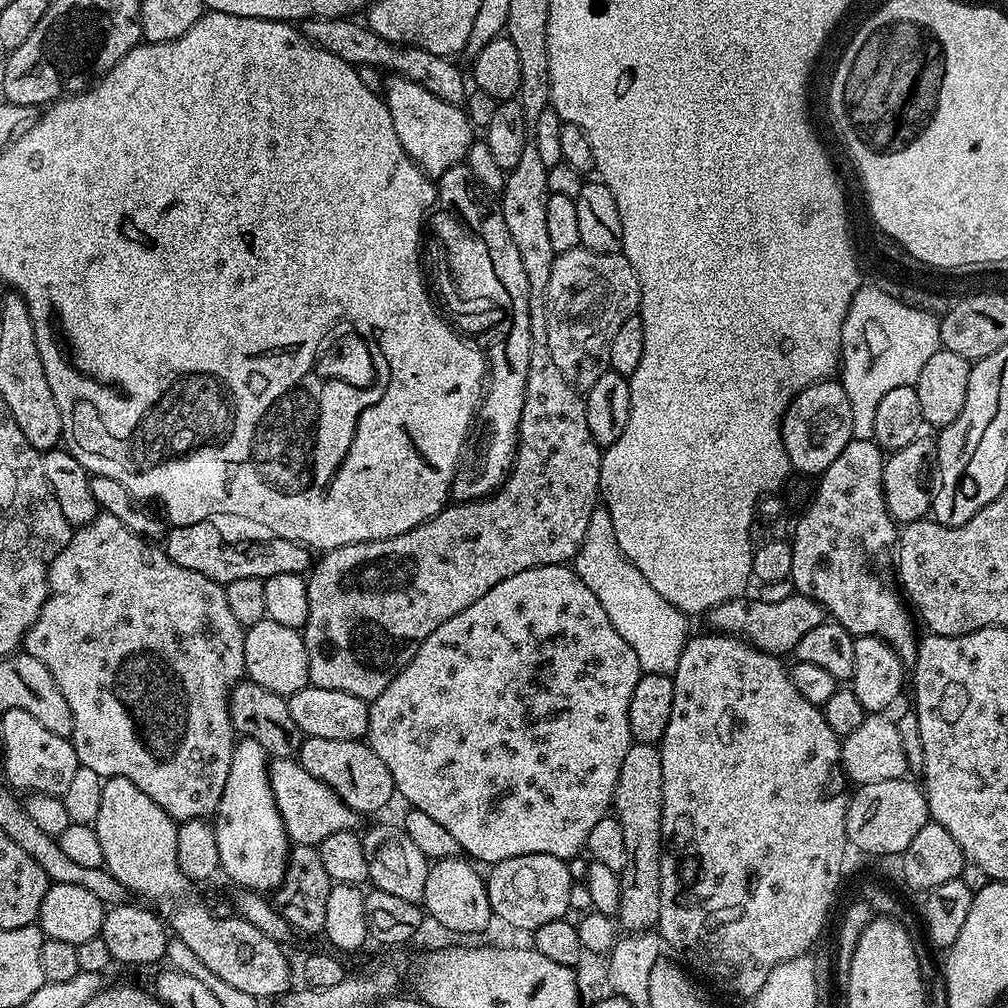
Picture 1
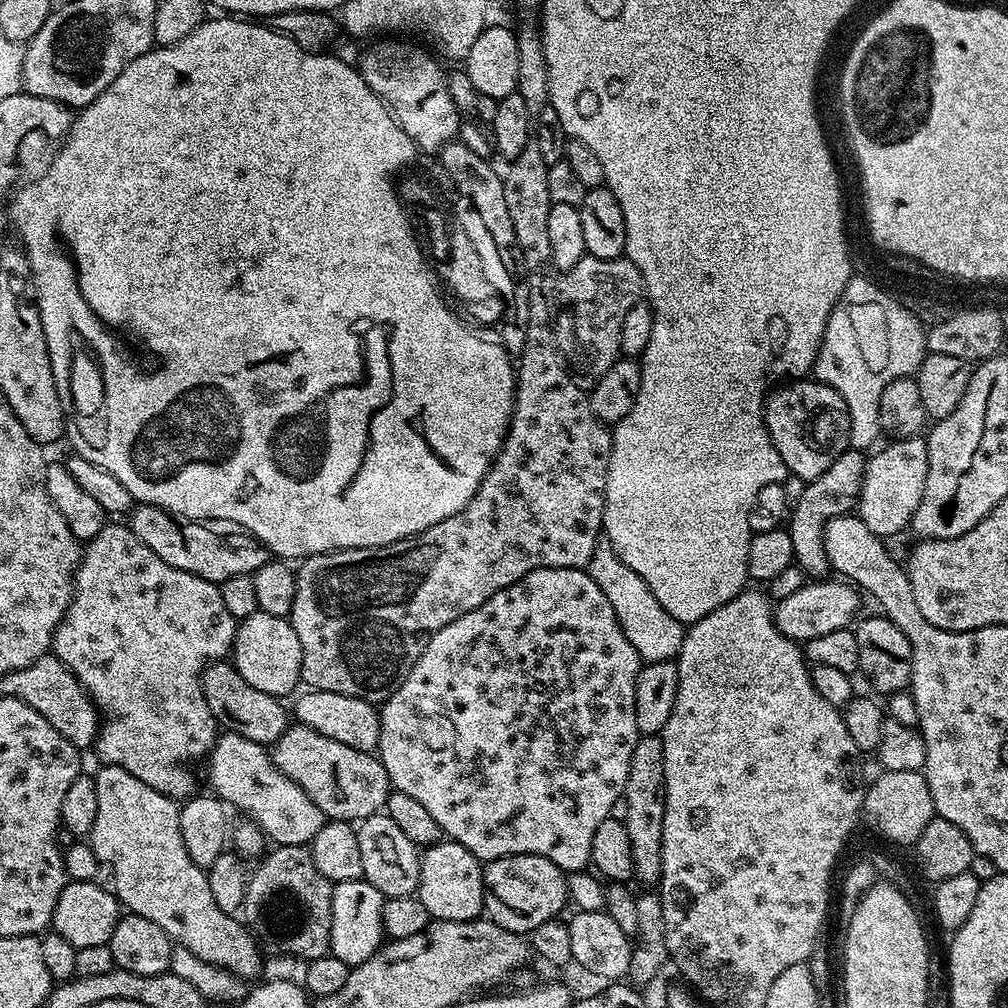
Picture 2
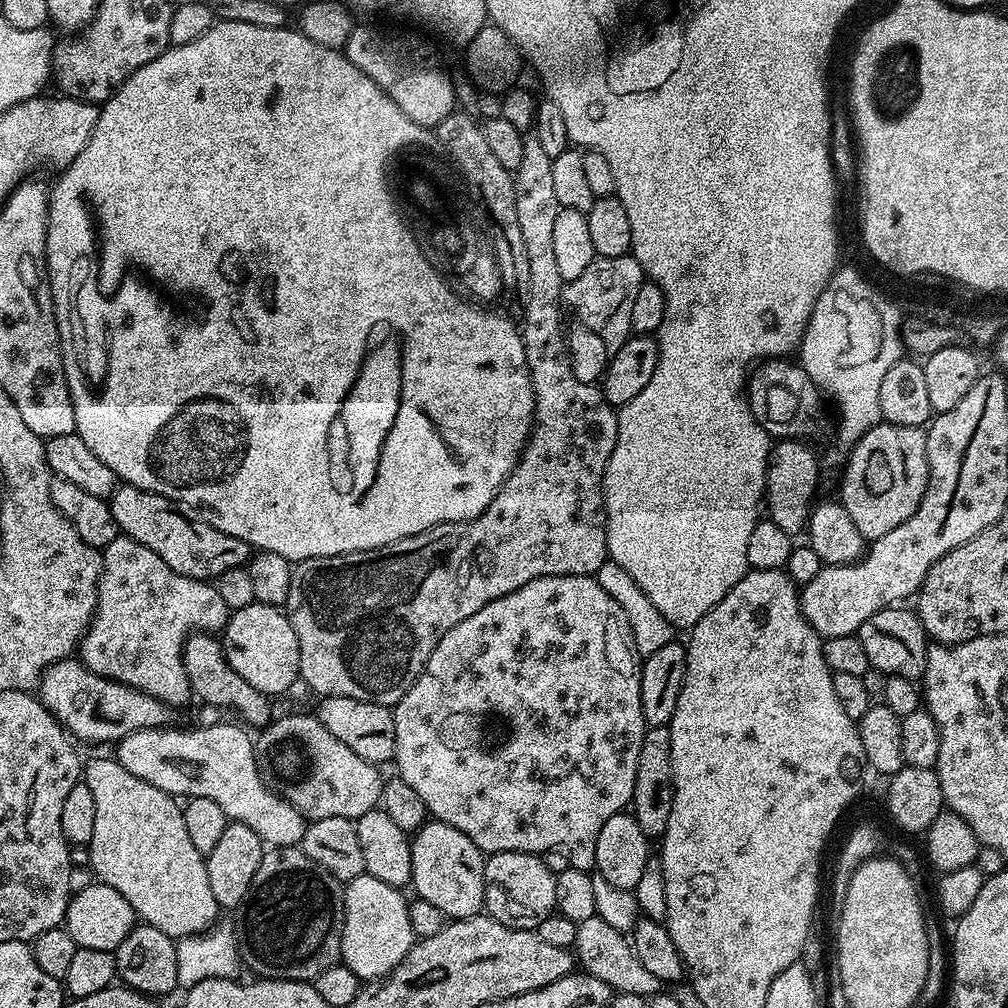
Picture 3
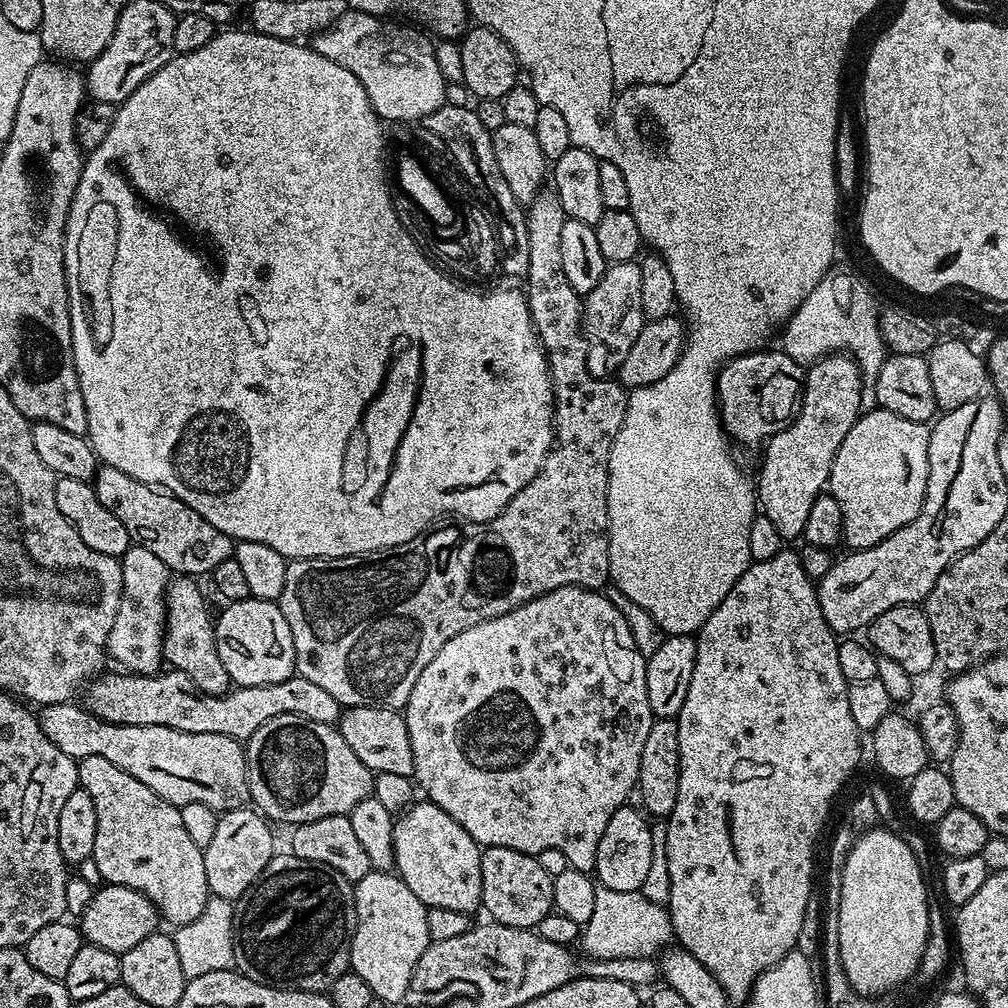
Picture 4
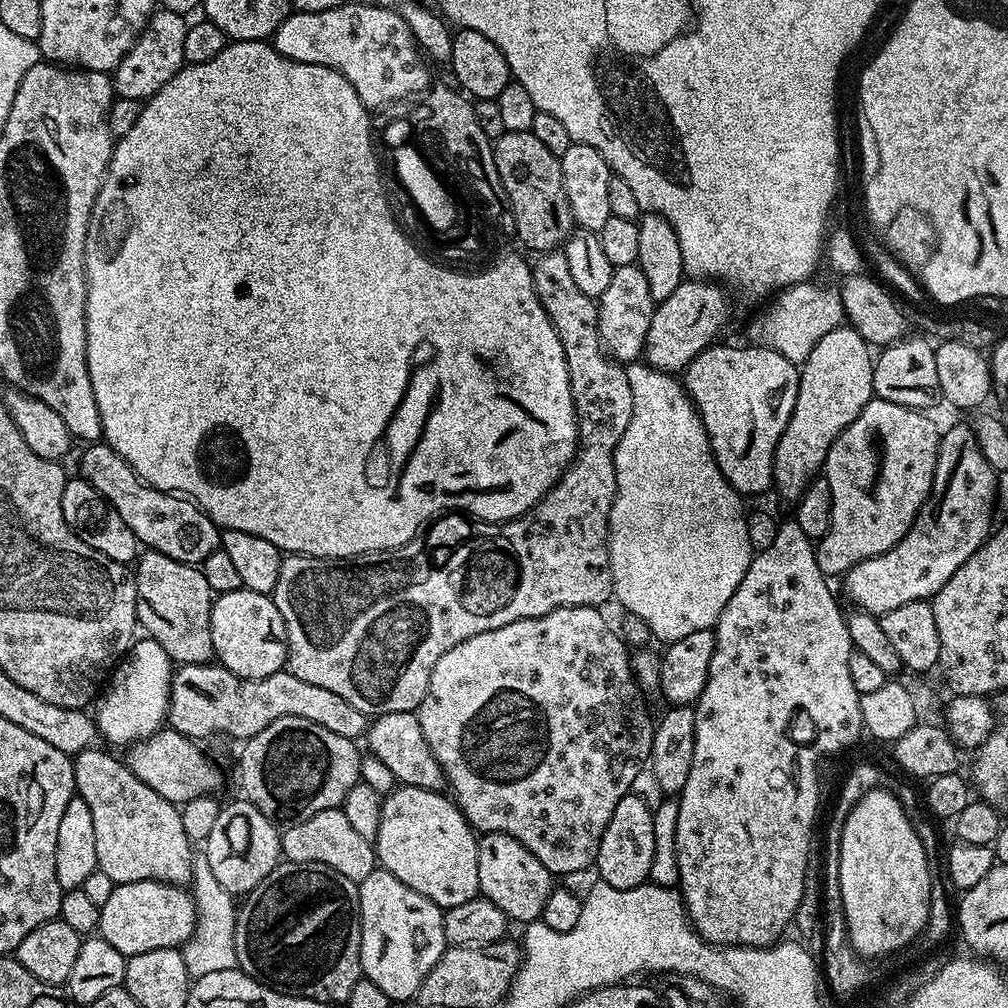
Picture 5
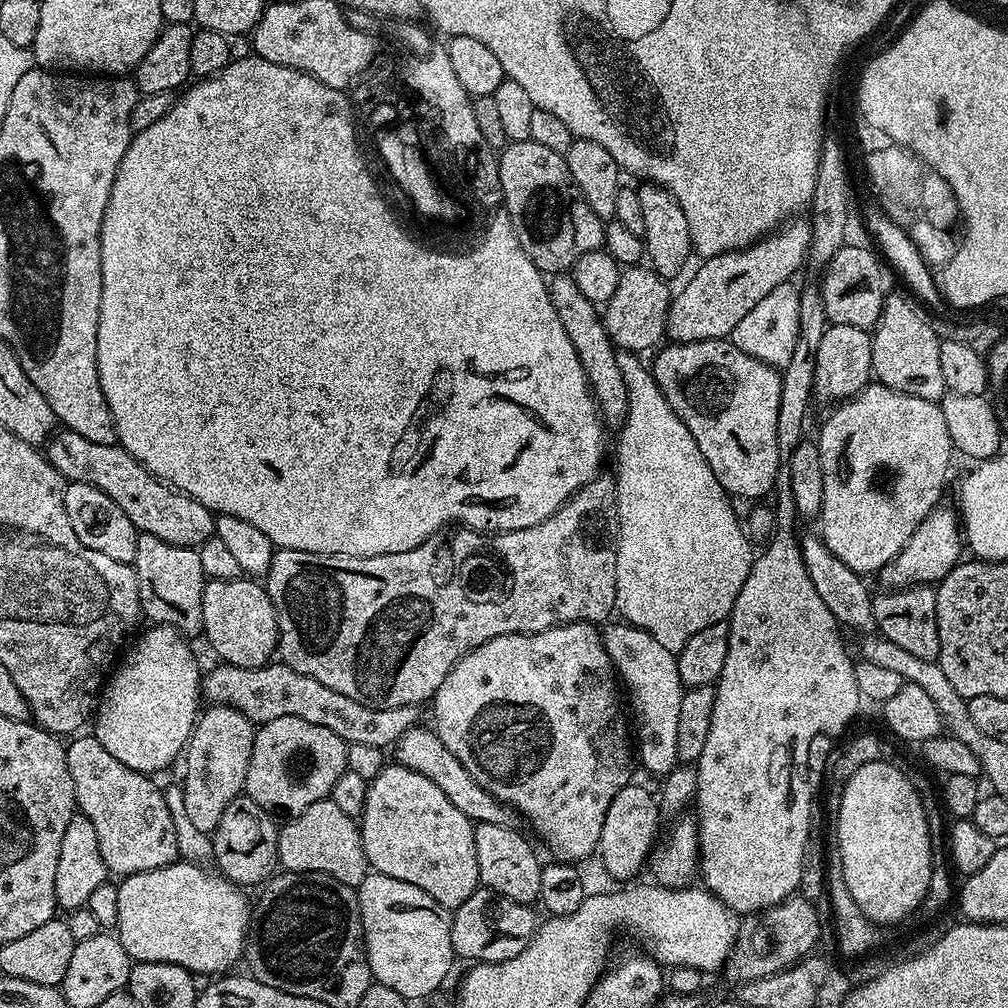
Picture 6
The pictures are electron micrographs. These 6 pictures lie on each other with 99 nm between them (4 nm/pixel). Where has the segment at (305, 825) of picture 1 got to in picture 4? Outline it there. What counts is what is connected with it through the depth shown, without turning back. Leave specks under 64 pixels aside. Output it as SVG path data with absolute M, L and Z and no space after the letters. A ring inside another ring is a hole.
M76 702L43 705L39 709L38 719L42 726L42 734L46 734L46 738L50 738L50 742L54 742L58 750L62 750L62 754L72 757L77 762L91 756L106 758L106 762L114 762L118 770L134 774L134 778L138 778L142 786L150 786L154 794L171 804L201 804L210 806L217 814L223 814L228 809L241 807L249 799L245 745L226 734L190 734L182 730L170 730L170 726L111 724L93 715L85 707L80 705L79 708Z

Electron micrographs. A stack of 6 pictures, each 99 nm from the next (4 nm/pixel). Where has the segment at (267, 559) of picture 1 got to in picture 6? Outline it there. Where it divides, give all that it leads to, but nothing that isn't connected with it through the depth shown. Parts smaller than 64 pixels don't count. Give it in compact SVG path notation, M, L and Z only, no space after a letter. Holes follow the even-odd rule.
M60 430L48 441L46 455L48 461L64 475L65 481L93 484L110 494L110 498L126 510L126 518L134 522L137 533L154 534L154 538L162 538L162 542L195 549L214 535L214 513L210 509L202 506L193 496L185 496L156 479L119 443L99 444L90 442L90 438L82 438L82 434L77 432Z

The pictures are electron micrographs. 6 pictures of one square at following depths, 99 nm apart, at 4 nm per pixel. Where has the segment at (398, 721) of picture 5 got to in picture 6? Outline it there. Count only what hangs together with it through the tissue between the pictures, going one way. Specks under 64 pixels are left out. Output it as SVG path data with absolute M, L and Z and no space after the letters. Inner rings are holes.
M417 726L406 730L406 734L395 745L395 752L398 763L422 774L422 778L430 778L430 782L434 782L434 786L438 786L438 790L442 790L442 794L446 794L446 798L450 798L450 802L454 802L454 806L458 806L458 810L462 810L468 820L476 824L513 827L512 809L486 790L482 790L482 786L478 786L478 782L470 778L470 770L466 770L466 766L462 766L462 762L458 762L458 758L450 754L450 750L446 750L446 742L442 742L442 738L438 738L438 734L431 727Z

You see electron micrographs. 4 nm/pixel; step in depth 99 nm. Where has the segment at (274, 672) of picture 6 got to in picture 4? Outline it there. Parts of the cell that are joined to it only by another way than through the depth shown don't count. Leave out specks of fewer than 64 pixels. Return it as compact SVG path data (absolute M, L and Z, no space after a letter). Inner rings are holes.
M164 670L154 676L115 671L109 676L97 675L86 688L87 710L111 724L170 726L170 730L190 734L226 734L246 742L254 730L258 730L258 726L266 726L266 722L270 722L270 718L278 718L278 714L298 714L302 718L310 718L310 722L331 725L335 725L342 715L338 698L319 688L315 682L310 682L310 678L302 678L298 674L286 678L286 682L249 688L236 686L215 696L203 692L194 686L194 682L190 682L190 678L186 678L186 674L175 670Z

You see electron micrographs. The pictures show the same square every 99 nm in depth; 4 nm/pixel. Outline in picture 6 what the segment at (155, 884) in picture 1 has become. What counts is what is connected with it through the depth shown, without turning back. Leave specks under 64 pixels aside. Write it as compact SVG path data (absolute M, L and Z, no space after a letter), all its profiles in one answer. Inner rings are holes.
M80 734L75 737L76 740L71 745L67 745L68 765L70 766L70 778L74 782L74 794L76 795L76 806L79 815L90 818L90 822L94 826L94 831L98 834L98 850L102 850L102 862L108 867L109 873L116 878L133 876L139 872L149 872L150 870L158 870L164 868L168 864L177 863L180 851L178 850L178 838L174 834L174 818L170 818L170 806L166 806L166 798L164 797L161 785L156 785L151 775L135 772L130 770L130 766L126 766L122 762L118 762L118 758L114 758L114 754L110 754L110 750L106 750L106 746L102 746L102 742L96 740L95 735Z

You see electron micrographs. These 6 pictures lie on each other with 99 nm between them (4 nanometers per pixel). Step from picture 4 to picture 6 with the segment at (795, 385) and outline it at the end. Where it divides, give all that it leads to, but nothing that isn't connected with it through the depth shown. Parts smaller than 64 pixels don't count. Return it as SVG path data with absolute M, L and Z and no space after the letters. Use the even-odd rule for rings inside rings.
M727 339L703 340L678 344L675 342L661 347L655 353L656 361L652 364L651 379L656 381L662 390L666 402L678 414L680 421L694 434L702 458L710 462L714 478L728 492L729 496L744 500L756 500L773 491L776 486L776 475L779 468L778 452L778 412L782 399L782 382L780 372L766 362L738 350Z

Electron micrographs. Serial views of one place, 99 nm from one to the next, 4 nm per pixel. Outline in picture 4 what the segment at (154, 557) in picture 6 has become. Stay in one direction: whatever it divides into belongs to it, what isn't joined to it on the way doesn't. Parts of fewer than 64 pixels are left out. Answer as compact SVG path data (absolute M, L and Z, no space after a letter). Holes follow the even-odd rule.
M177 575L169 583L164 617L164 658L175 671L186 674L194 686L208 694L220 696L229 691L230 681L216 653L216 625L213 613L208 613L204 592L191 576Z

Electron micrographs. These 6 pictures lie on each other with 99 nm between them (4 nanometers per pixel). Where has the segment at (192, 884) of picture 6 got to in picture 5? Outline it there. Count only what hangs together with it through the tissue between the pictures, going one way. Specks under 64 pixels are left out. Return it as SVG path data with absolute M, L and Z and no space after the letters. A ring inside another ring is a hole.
M143 880L116 885L106 906L100 908L98 935L126 958L146 950L180 948L192 937L196 925L196 901L191 891L160 880Z

